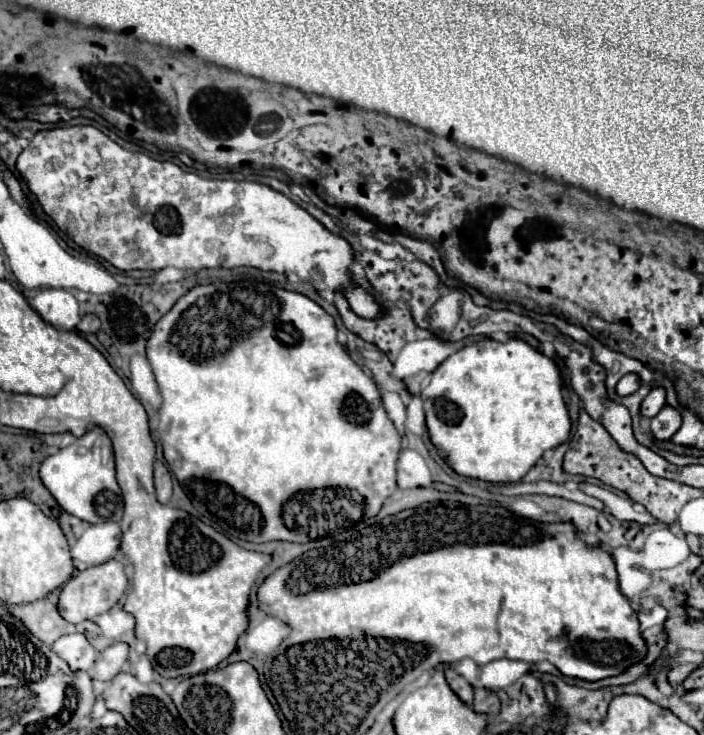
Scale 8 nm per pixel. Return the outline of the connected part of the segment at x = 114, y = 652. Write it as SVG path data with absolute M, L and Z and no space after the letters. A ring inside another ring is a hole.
M121 642L103 650L99 654L99 658L95 660L93 678L105 682L105 680L111 680L113 676L117 676L117 672L121 672L121 668L125 668L125 664L127 664L127 652L129 652L129 646L121 644ZM119 658L123 658L123 662Z

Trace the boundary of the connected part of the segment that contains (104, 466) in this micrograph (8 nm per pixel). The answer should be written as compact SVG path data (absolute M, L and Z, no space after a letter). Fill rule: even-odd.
M101 428L87 432L79 442L45 458L41 464L41 480L63 510L85 522L119 522L123 516L123 496L115 478L113 446L111 438ZM87 436L91 436L91 440L87 440Z

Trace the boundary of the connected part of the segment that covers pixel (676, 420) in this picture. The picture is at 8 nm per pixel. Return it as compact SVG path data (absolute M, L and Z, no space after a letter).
M663 406L663 410L655 418L651 418L651 434L657 440L669 440L679 426L681 426L681 414L671 406Z

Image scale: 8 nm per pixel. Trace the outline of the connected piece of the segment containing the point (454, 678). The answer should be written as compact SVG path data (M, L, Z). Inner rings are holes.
M447 668L447 670L445 670L445 678L447 678L451 690L453 690L465 704L473 704L473 686L471 686L463 676L459 676L453 668Z

